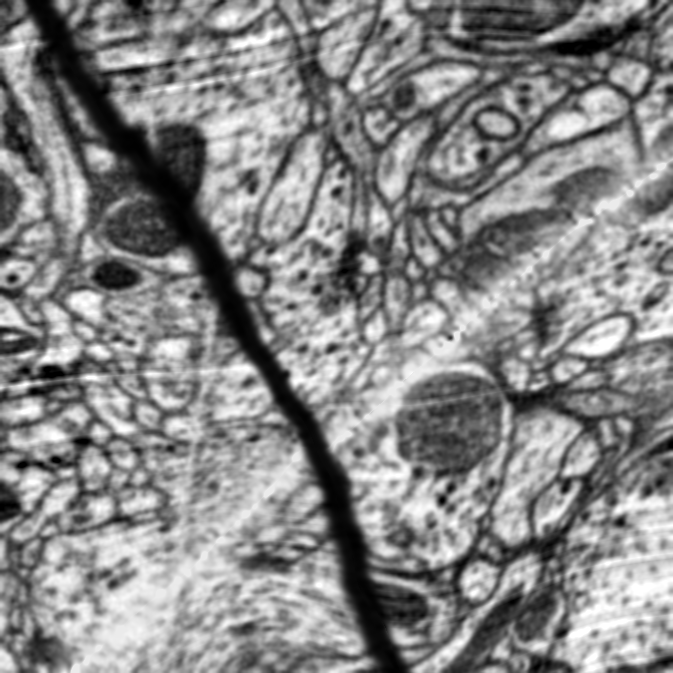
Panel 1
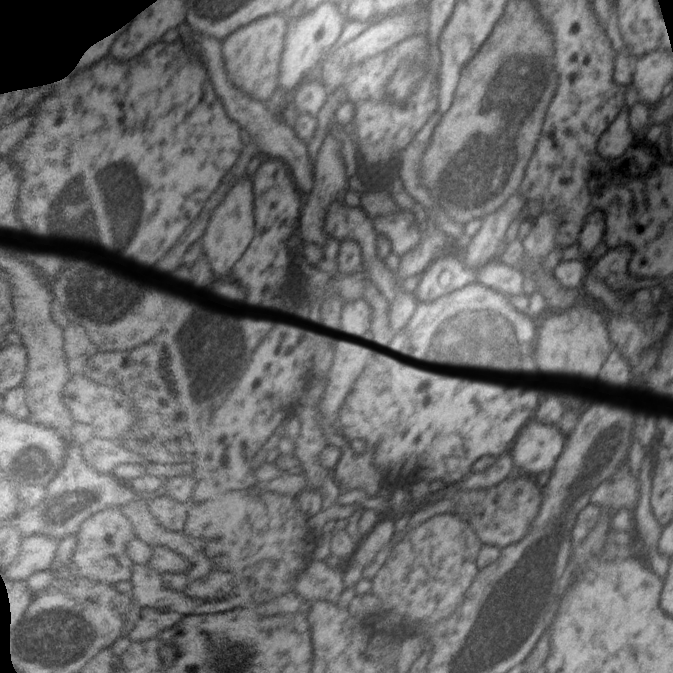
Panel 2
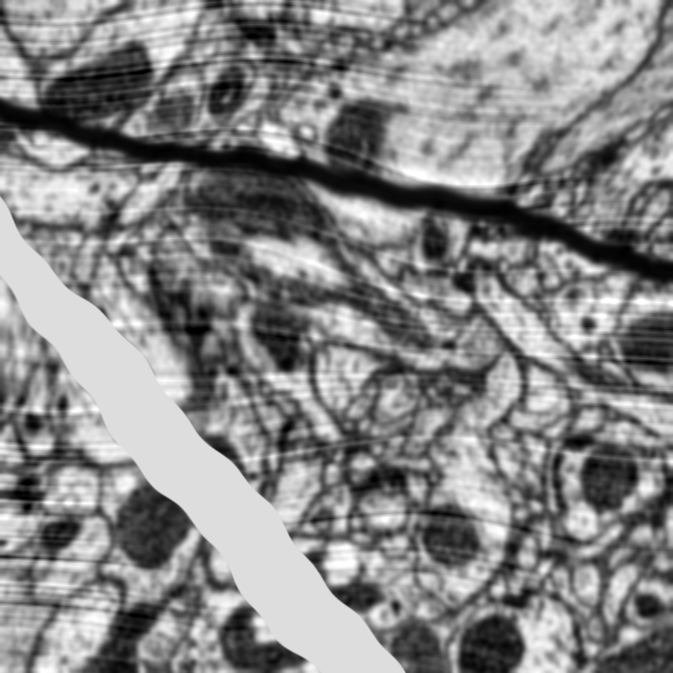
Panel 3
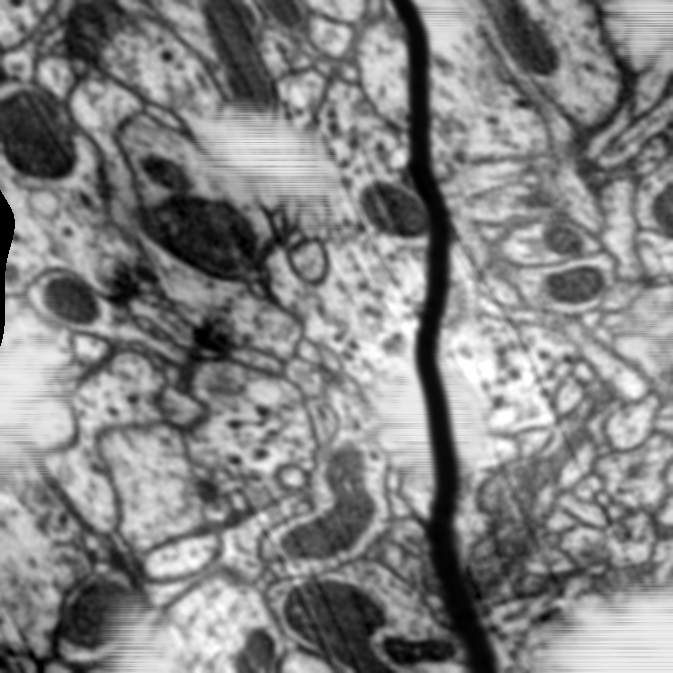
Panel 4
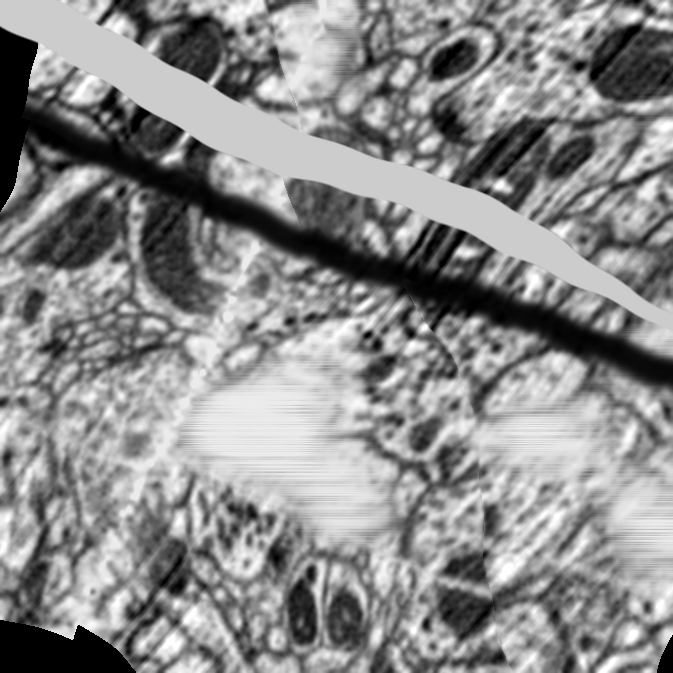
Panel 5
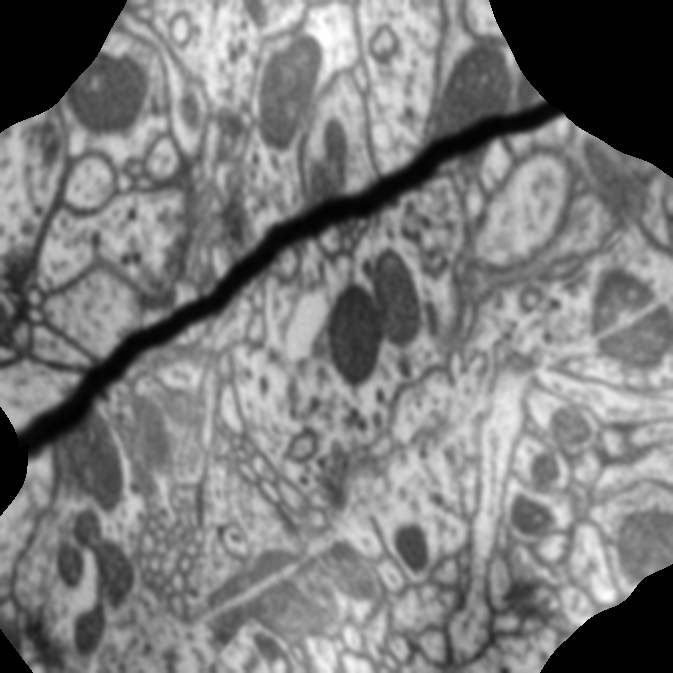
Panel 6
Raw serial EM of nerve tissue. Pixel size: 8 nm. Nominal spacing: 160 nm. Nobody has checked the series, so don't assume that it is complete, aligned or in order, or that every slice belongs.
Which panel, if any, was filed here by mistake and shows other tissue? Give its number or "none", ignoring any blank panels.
3

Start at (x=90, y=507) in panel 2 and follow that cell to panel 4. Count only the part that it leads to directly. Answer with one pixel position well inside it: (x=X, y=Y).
(x=618, y=198)

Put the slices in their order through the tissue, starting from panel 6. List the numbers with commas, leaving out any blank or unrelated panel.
6, 4, 5, 1, 2

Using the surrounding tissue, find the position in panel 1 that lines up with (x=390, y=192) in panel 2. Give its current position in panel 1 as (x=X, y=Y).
(x=436, y=239)

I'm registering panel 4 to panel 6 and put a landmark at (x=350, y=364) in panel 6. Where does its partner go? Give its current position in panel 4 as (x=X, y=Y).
(x=399, y=286)

